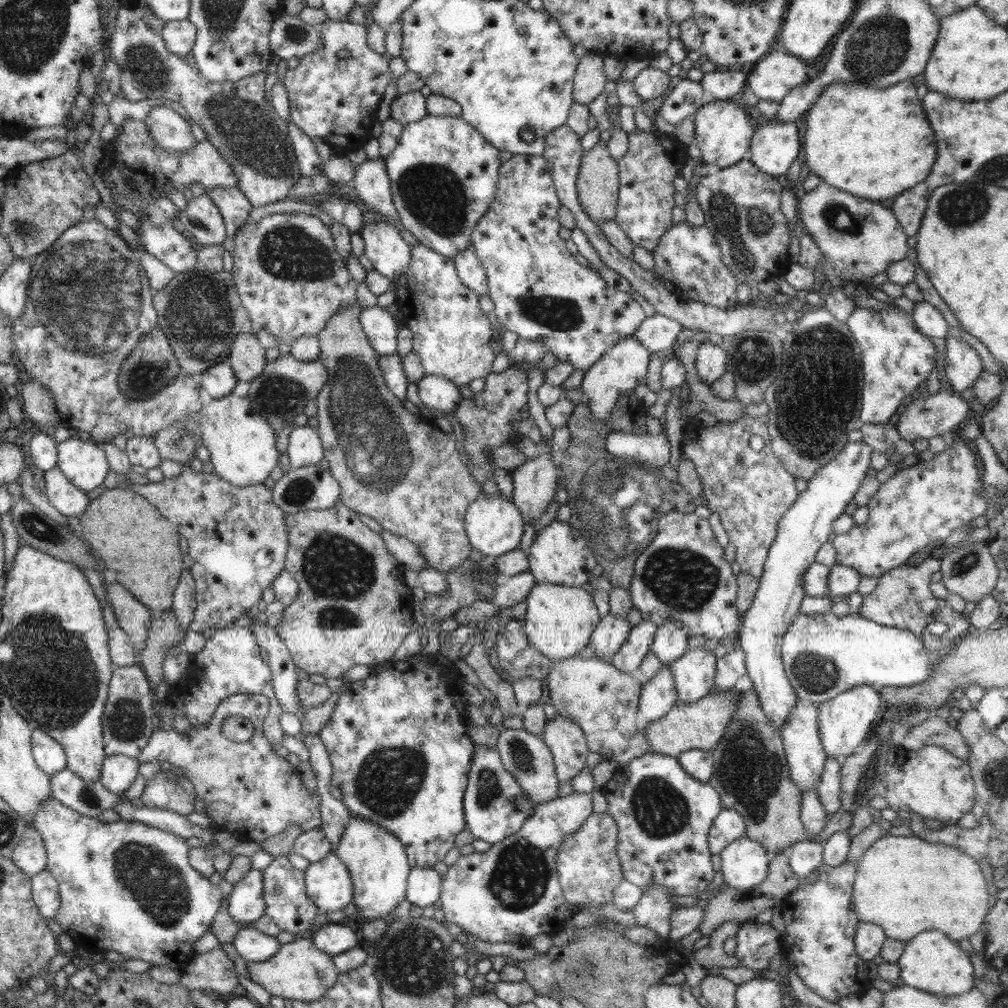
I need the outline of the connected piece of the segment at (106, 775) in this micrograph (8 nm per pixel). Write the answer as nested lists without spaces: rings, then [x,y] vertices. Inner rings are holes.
[[[122,754],[105,755],[99,780],[108,791],[122,795],[138,776],[138,766],[135,758]]]

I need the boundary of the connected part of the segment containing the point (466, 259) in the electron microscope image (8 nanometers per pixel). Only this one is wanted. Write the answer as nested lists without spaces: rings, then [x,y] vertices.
[[[472,246],[458,252],[453,258],[460,280],[479,295],[488,292],[488,281],[485,268],[480,264]]]

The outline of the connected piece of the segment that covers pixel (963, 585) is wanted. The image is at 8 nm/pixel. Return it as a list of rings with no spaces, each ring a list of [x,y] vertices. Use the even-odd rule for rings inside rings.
[[[988,541],[964,543],[960,548],[948,552],[941,558],[942,579],[949,592],[961,596],[966,602],[978,602],[982,597],[991,594],[996,586],[1000,571],[991,555]]]

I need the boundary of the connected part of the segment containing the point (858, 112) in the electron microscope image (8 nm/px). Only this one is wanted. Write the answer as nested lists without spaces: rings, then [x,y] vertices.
[[[912,78],[880,89],[859,79],[848,86],[827,86],[805,116],[804,158],[810,171],[829,186],[878,201],[899,197],[902,192],[926,180],[937,157],[937,146],[916,89]]]

